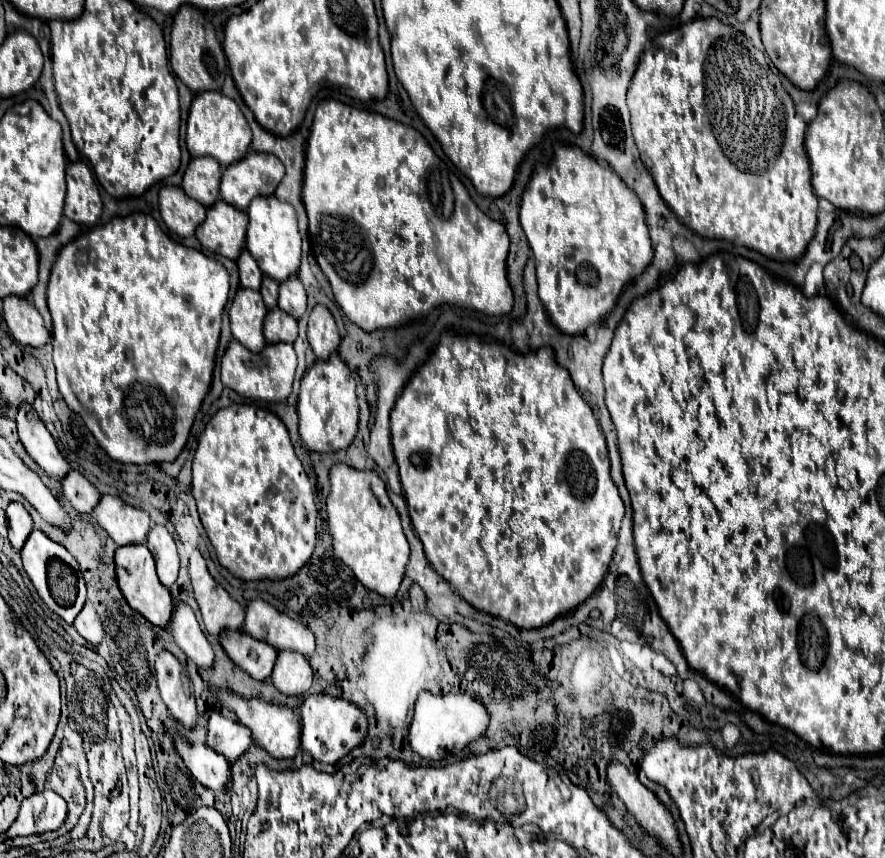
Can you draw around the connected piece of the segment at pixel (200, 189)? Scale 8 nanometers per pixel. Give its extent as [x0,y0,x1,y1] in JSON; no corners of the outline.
[181,157,221,207]

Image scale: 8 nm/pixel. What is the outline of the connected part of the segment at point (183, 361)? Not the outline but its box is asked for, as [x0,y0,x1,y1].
[47,213,229,465]

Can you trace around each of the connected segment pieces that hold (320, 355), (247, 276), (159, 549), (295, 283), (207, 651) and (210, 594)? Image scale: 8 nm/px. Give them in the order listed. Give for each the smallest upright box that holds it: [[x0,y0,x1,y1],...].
[[307,305,341,359],[237,249,263,289],[145,525,179,587],[277,275,307,319],[169,601,213,669],[189,549,243,637]]

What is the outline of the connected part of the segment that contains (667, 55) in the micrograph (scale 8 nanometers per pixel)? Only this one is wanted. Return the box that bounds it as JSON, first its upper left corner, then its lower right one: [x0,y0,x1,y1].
[627,17,817,261]

